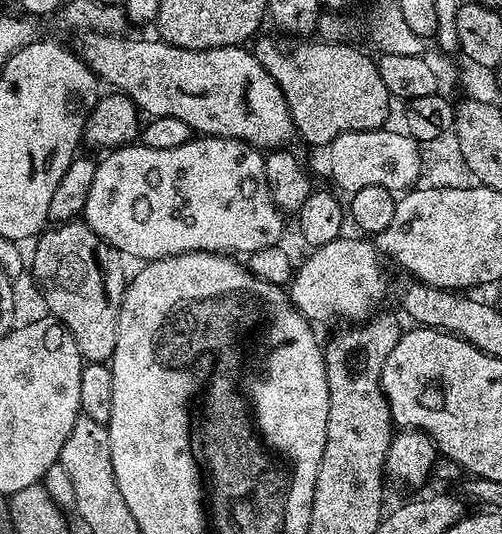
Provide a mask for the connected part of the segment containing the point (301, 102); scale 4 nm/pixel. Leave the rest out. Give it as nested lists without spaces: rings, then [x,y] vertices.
[[[261,35],[255,41],[257,44],[254,54],[274,78],[274,82],[278,82],[286,98],[286,106],[290,110],[293,129],[298,133],[299,139],[301,136],[308,144],[327,146],[334,142],[334,138],[338,138],[340,132],[374,130],[389,123],[388,111],[391,110],[392,104],[394,105],[394,100],[386,90],[386,82],[382,82],[382,74],[378,74],[373,57],[368,57],[366,53],[359,52],[354,45],[344,44],[345,42],[329,42],[323,38],[304,38],[293,42],[283,35],[275,35]]]

